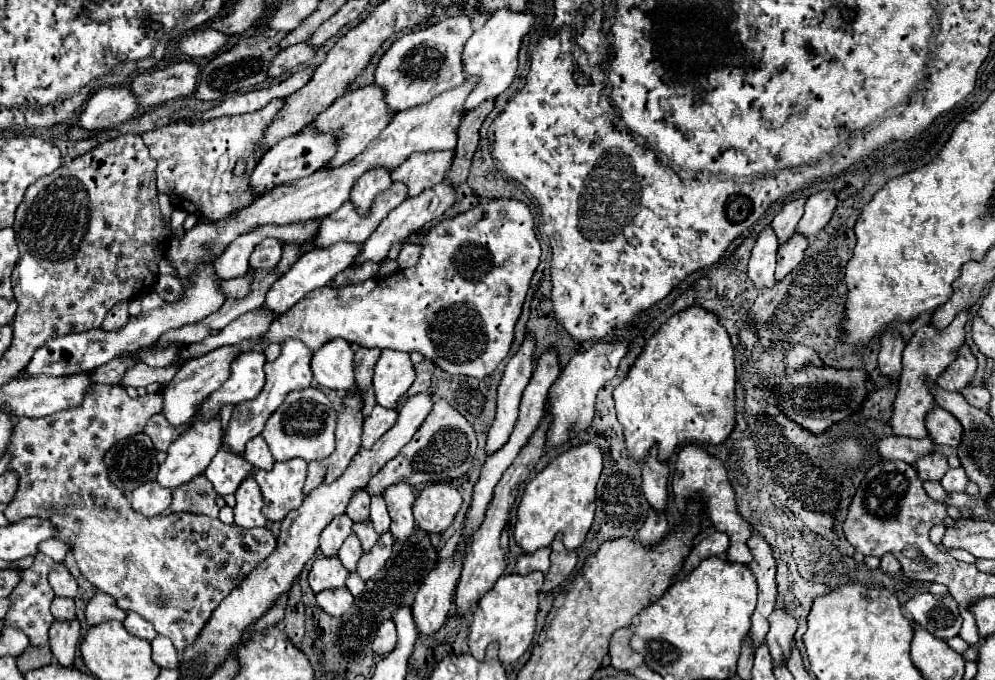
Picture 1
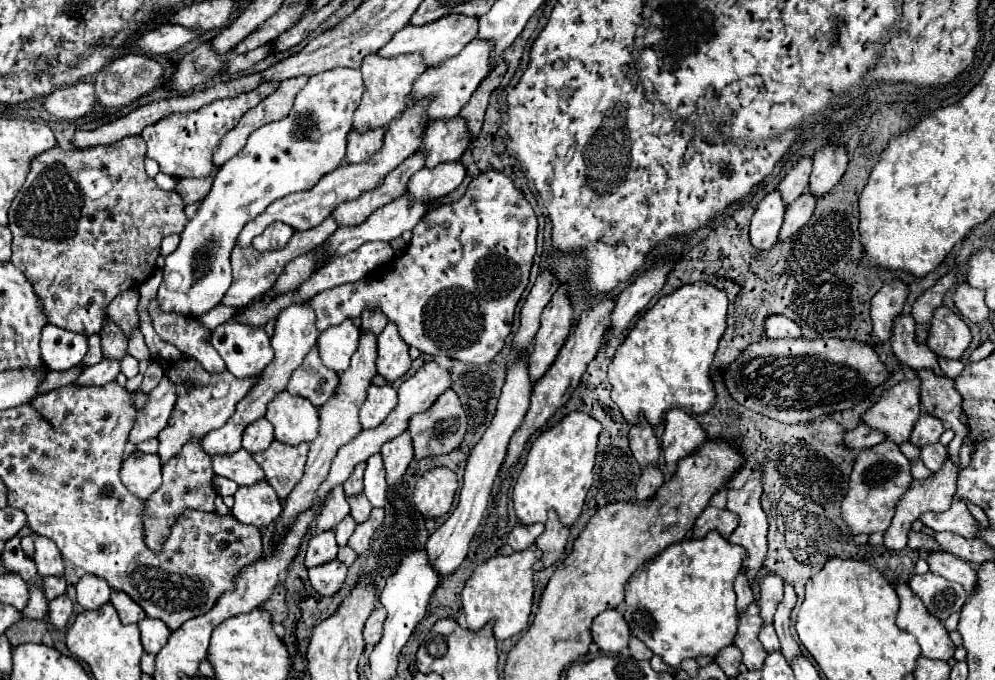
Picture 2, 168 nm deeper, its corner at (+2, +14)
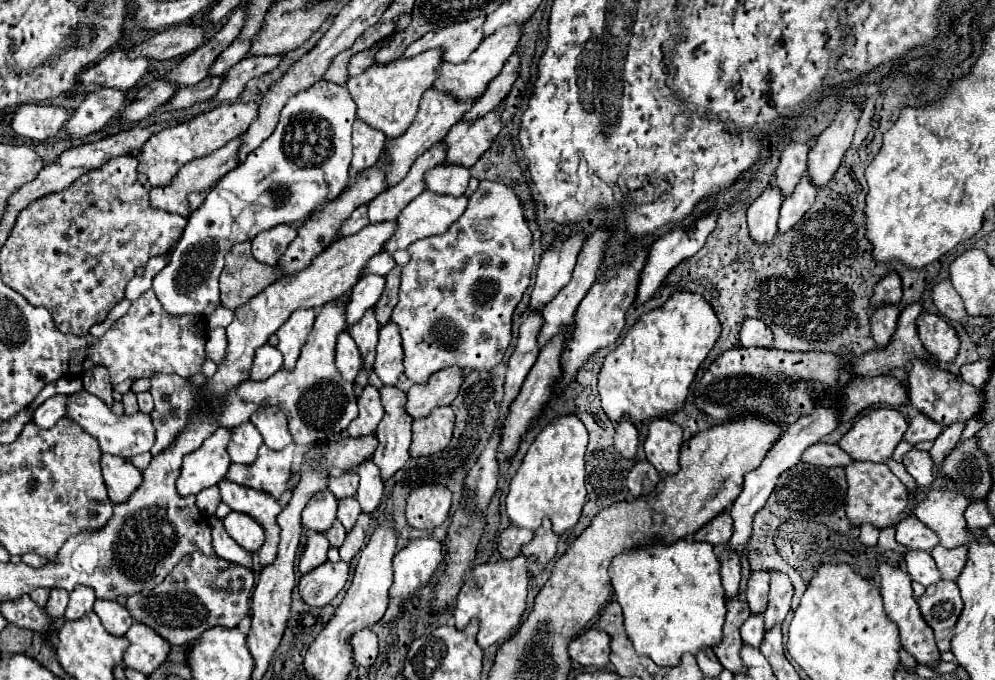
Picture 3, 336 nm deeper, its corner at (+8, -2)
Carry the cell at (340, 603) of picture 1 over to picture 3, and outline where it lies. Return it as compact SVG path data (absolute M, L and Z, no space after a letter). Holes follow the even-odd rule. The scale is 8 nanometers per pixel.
M327 562L315 568L315 572L309 572L301 576L299 580L299 594L303 602L311 608L323 608L327 606L339 590L345 586L349 578L349 564L347 562Z

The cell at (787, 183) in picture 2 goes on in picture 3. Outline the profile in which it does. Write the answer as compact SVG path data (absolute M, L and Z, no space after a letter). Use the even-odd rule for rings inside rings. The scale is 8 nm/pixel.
M789 144L781 152L781 162L775 172L775 186L785 198L795 190L795 184L799 184L801 176L807 172L807 152L807 144Z

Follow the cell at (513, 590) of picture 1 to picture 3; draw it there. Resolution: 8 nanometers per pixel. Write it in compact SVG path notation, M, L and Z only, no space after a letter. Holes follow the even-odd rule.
M517 556L513 560L501 560L495 564L479 564L471 570L463 588L459 590L455 604L455 628L463 630L473 618L481 622L477 644L481 648L489 648L493 644L509 640L517 628L521 626L525 614L525 598L527 598L527 556Z

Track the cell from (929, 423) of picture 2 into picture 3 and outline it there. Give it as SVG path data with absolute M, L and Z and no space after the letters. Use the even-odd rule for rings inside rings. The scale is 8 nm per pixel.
M917 414L917 416L909 422L909 428L907 428L903 440L915 446L915 444L927 442L927 440L933 442L941 432L943 432L943 428L941 428L939 424L935 424L933 420L929 420L929 418L923 416L923 414Z

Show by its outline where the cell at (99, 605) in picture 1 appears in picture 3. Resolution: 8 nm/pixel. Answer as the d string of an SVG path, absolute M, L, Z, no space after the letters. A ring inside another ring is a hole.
M79 586L75 588L71 594L69 594L69 604L67 604L67 610L65 610L65 618L67 620L79 620L83 616L87 616L87 612L93 610L93 604L95 604L95 594L91 592L91 588L85 588L85 586Z

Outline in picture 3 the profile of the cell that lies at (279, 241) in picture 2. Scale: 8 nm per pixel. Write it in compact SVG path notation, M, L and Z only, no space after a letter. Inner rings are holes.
M279 224L279 228L261 232L259 236L255 236L255 240L251 240L255 260L269 266L277 266L279 258L285 254L285 250L295 240L295 236L297 236L297 228L289 224Z

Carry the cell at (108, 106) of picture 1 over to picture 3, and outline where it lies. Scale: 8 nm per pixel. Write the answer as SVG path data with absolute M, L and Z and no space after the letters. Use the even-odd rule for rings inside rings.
M23 104L15 112L13 130L19 136L31 138L35 142L45 142L53 138L69 120L69 112L61 106L47 104Z

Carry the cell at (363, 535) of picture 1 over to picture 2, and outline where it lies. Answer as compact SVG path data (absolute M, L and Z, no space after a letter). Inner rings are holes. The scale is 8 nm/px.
M365 494L347 496L347 502L349 502L349 506L351 506L351 516L355 518L357 524L361 524L361 522L365 522L365 520L369 518L369 512L371 512L373 506L369 504L369 500L367 500Z

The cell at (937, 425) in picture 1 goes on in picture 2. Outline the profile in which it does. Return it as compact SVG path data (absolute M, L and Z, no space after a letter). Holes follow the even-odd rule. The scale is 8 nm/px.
M925 368L917 372L921 380L921 404L925 410L945 422L955 433L948 445L948 454L961 470L959 451L967 436L967 426L961 424L961 396L955 390L955 380L949 376L937 376L933 370Z

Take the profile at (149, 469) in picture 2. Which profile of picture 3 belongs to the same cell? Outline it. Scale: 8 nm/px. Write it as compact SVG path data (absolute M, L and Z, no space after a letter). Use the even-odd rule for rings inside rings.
M103 454L101 468L107 492L115 504L123 504L123 500L127 500L131 492L135 492L135 488L139 488L139 484L143 482L143 472L125 458Z

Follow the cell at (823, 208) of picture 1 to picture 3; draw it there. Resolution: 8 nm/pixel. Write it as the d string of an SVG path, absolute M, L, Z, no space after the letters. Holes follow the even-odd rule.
M843 102L833 124L825 132L821 132L815 146L809 150L807 176L811 178L815 188L829 184L829 180L841 166L843 156L851 146L859 114L861 110L853 102Z

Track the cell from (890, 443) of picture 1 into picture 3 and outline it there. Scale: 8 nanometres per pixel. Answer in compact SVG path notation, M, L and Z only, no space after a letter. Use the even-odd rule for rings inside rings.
M817 442L811 448L807 448L801 456L803 462L811 462L815 466L849 466L853 460L843 452L837 444L823 444Z

